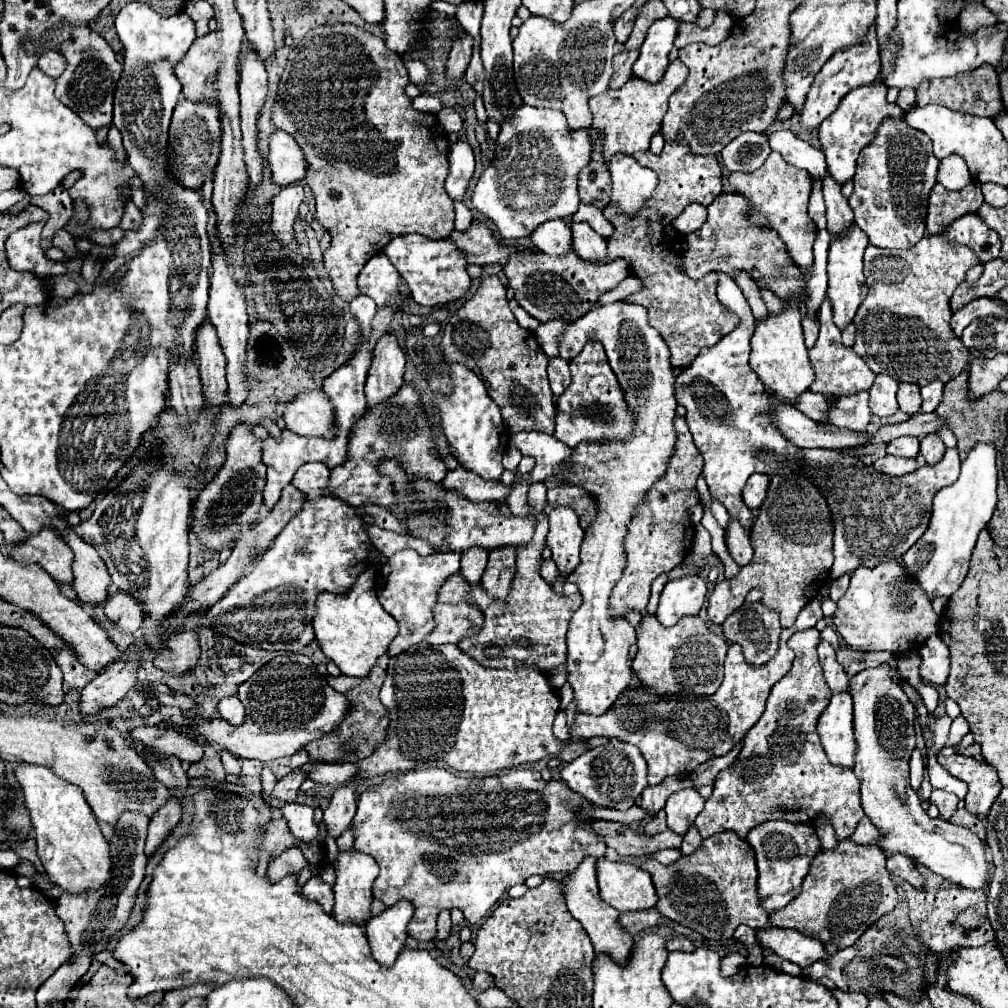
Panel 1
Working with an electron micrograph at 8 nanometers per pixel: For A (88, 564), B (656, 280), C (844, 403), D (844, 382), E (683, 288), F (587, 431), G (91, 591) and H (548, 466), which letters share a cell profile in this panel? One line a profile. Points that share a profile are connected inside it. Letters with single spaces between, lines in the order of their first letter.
A G
B E
C
D
F
H

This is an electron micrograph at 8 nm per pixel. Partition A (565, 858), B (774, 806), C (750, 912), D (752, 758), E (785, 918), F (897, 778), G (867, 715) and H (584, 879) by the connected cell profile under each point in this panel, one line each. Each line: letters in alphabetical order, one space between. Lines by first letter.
A
B D
C
E
F G
H

